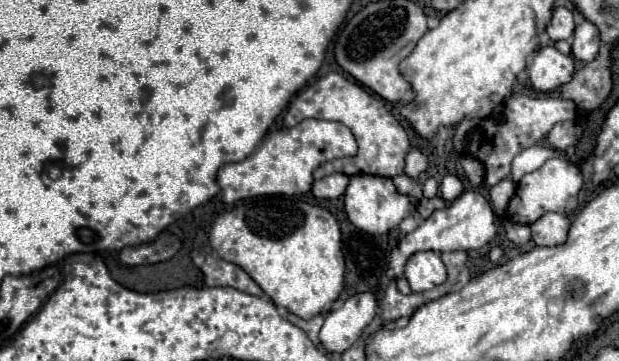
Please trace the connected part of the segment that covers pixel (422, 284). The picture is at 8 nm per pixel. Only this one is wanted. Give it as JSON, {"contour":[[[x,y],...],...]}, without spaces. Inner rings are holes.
{"contour":[[[418,251],[408,259],[404,277],[408,279],[412,291],[428,291],[446,281],[446,267],[438,253]]]}

